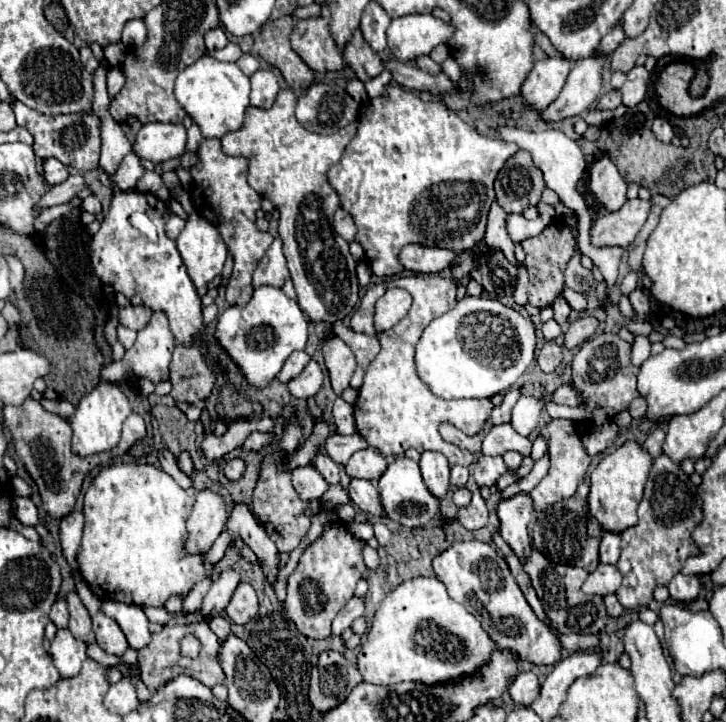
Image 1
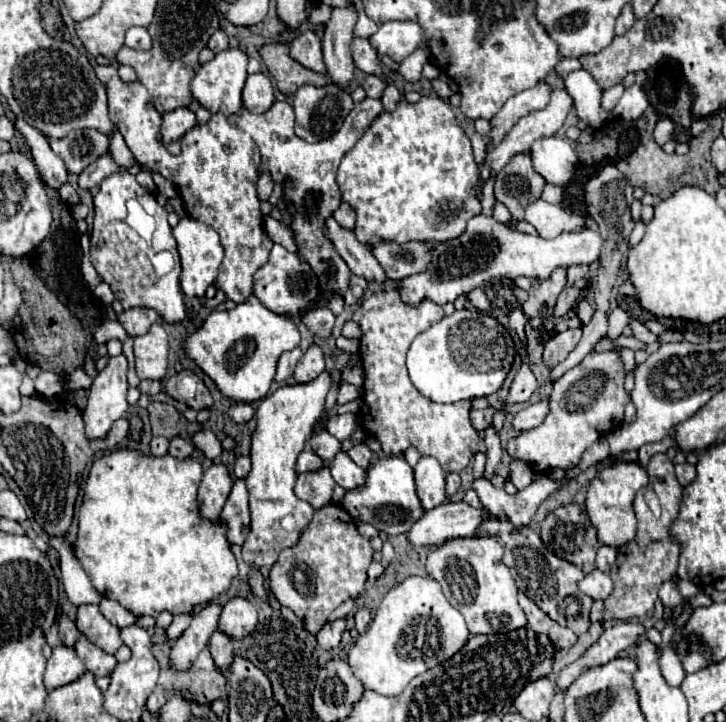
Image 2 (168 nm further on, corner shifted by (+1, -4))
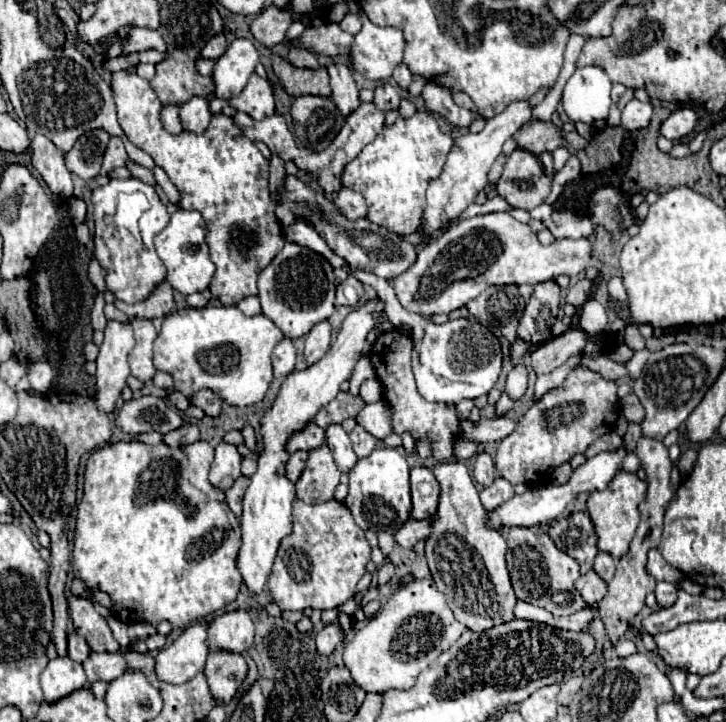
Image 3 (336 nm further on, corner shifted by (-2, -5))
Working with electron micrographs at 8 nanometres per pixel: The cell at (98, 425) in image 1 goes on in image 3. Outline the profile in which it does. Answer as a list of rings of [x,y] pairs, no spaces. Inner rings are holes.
[[[109,320],[105,326],[105,340],[99,346],[97,364],[97,406],[101,412],[109,414],[115,410],[121,390],[125,388],[125,380],[129,376],[127,356],[135,346],[135,336],[131,322]]]

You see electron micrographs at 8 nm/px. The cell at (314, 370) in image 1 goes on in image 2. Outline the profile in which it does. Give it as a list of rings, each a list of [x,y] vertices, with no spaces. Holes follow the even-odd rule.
[[[312,345],[298,361],[296,371],[294,371],[294,379],[296,379],[296,383],[314,381],[314,377],[318,377],[318,373],[322,373],[322,371],[324,371],[324,355],[322,355],[320,347]]]

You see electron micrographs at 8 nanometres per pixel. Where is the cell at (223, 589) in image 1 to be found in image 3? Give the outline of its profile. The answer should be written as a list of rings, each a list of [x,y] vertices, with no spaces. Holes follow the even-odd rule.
[[[193,624],[167,648],[161,648],[155,656],[155,674],[169,684],[183,684],[191,680],[205,666],[209,654],[205,646],[207,624]]]

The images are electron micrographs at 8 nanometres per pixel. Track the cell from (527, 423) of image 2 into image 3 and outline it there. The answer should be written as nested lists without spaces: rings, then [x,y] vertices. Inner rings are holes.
[[[481,418],[477,424],[471,420],[461,420],[461,438],[483,444],[483,442],[495,442],[503,440],[513,432],[515,420],[507,418]]]

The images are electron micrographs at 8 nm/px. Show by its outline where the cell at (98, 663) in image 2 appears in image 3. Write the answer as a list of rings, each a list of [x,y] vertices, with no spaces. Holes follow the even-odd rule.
[[[91,652],[89,658],[83,662],[83,668],[85,668],[89,682],[95,682],[95,680],[113,682],[127,670],[127,664],[125,664],[123,654],[119,654],[119,652],[115,652],[115,654]]]

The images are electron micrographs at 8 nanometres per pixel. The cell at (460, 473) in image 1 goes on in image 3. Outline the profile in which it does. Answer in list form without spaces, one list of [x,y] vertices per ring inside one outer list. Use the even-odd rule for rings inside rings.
[[[445,460],[435,464],[431,470],[439,482],[441,492],[437,514],[431,522],[431,534],[425,540],[425,556],[437,590],[445,594],[455,618],[469,630],[483,632],[491,626],[513,620],[513,606],[517,598],[505,566],[507,542],[499,530],[487,526],[489,512],[479,500],[479,492],[473,478],[469,476],[467,466],[459,460]],[[477,554],[487,568],[487,580],[493,584],[493,590],[477,586]]]

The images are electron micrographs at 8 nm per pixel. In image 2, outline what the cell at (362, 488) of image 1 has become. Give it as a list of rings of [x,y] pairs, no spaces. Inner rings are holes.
[[[340,451],[334,463],[330,465],[330,473],[334,481],[346,491],[346,489],[358,489],[358,485],[362,485],[362,473],[366,471],[360,469],[344,451]]]

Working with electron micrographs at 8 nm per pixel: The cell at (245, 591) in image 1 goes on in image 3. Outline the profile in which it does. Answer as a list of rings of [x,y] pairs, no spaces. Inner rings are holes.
[[[235,610],[217,616],[207,630],[207,646],[211,650],[225,650],[243,654],[253,644],[255,626],[245,610]]]

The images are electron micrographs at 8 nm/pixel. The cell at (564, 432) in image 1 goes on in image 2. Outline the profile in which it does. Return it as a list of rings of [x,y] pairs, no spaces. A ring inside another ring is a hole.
[[[590,351],[582,363],[554,381],[554,391],[550,395],[552,411],[544,423],[510,439],[508,453],[512,459],[528,461],[534,471],[558,467],[568,473],[578,467],[584,451],[622,423],[624,407],[630,403],[630,395],[624,389],[624,375],[626,371],[618,351]]]

